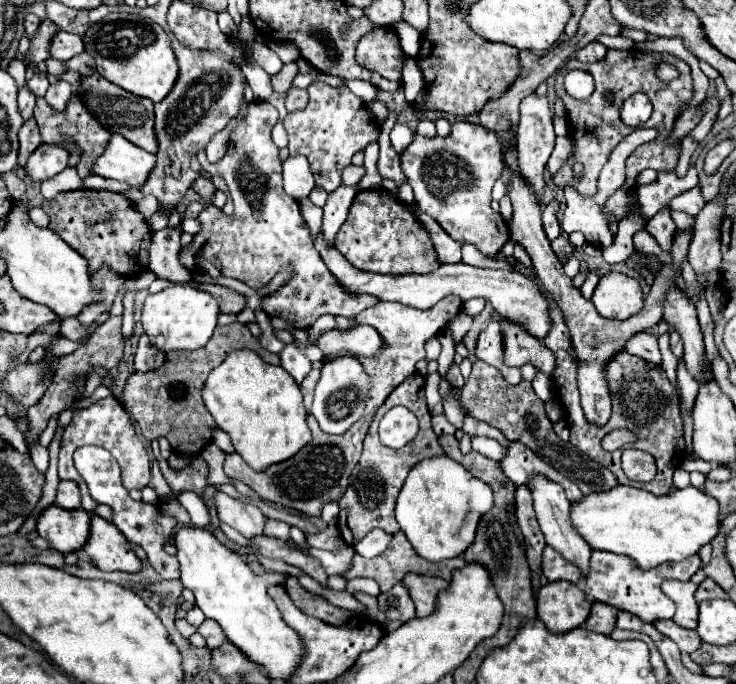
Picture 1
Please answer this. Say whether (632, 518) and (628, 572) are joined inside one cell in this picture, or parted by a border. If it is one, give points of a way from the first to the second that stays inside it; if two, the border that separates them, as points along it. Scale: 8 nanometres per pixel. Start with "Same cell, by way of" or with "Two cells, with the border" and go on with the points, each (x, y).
Two cells, with the border (592, 550), (602, 550), (628, 556), (643, 570), (652, 570), (664, 563), (680, 562), (693, 554), (699, 553)

